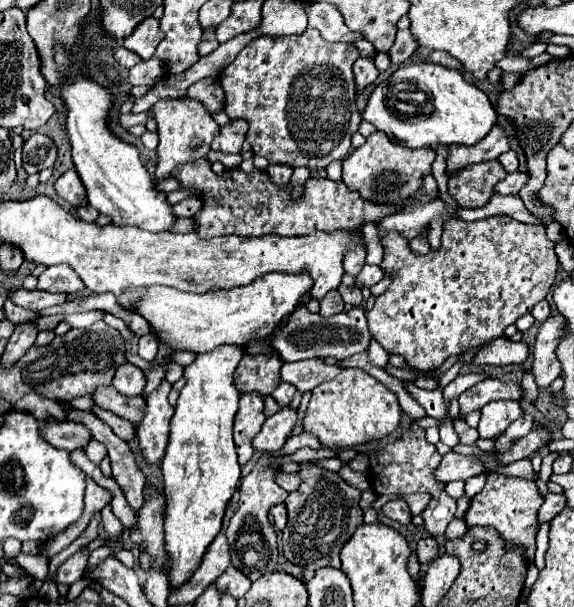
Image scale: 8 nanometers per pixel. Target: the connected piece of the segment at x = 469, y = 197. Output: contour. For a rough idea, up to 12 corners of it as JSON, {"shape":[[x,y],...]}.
{"shape":[[498,159],[448,175],[460,207],[484,207],[508,173]]}

